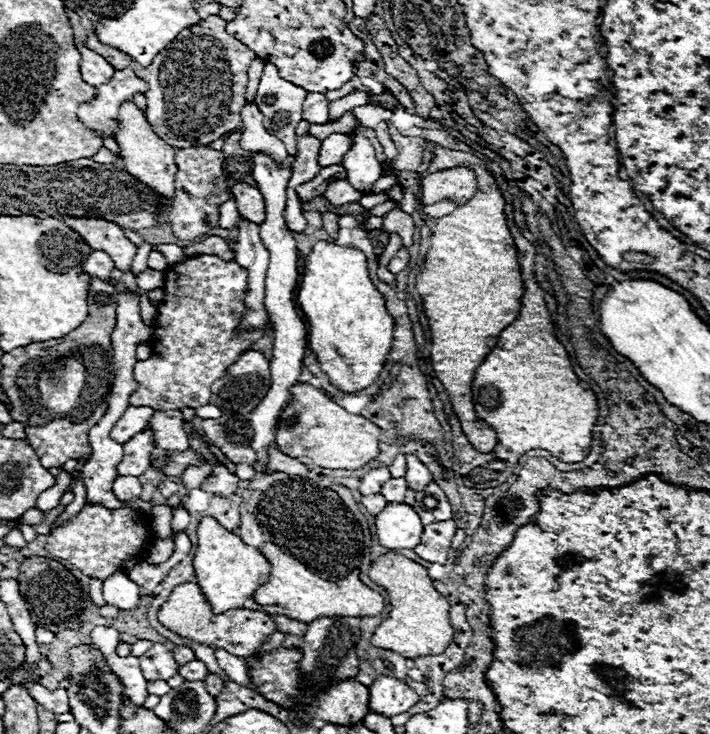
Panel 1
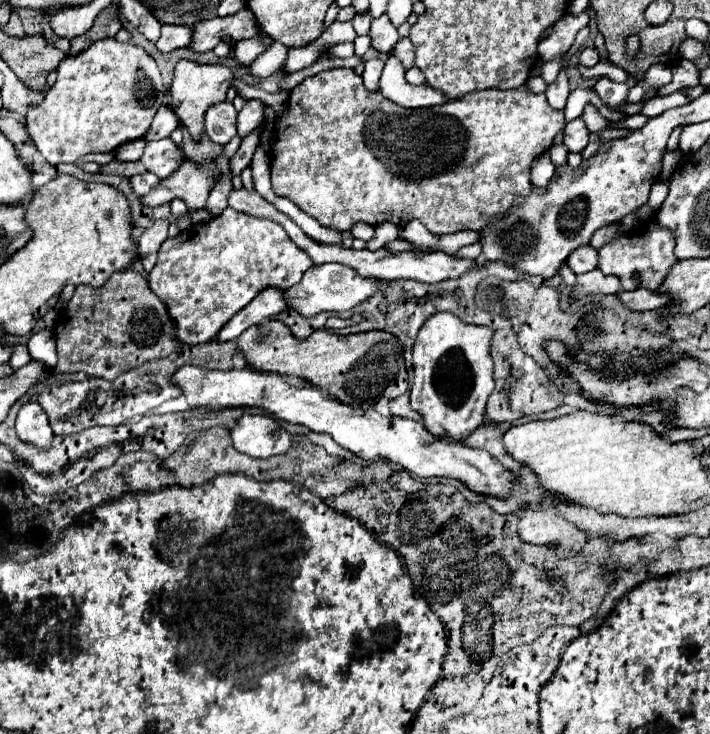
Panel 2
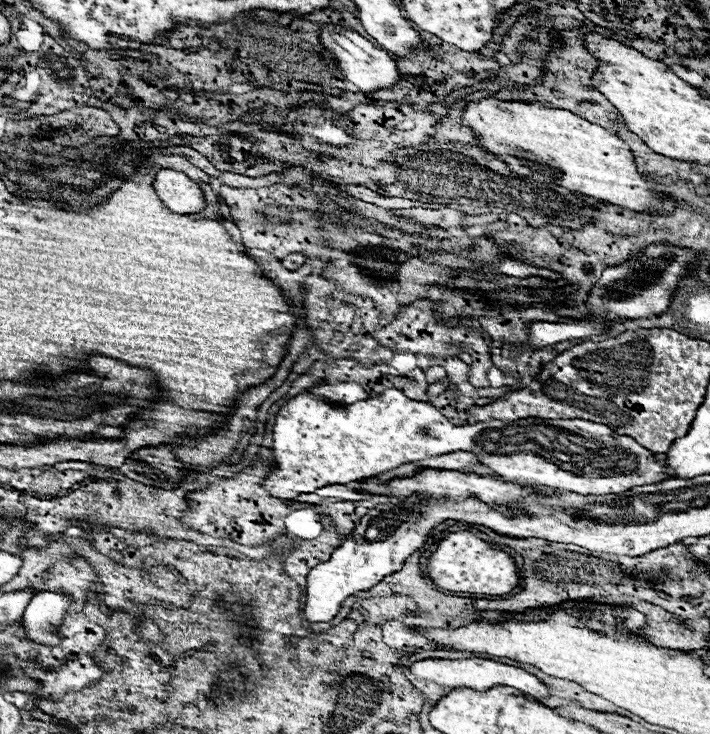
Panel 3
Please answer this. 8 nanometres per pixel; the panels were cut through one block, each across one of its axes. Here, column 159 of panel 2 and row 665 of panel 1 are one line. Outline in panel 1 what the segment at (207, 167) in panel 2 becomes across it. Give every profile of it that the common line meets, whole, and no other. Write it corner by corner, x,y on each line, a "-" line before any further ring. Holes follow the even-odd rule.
192,660
192,662
188,662
188,666
178,668
178,674
180,674
184,680
192,680
192,682
196,682
196,680
204,680
210,672
208,672
208,668
206,668
204,662
200,662
200,660

